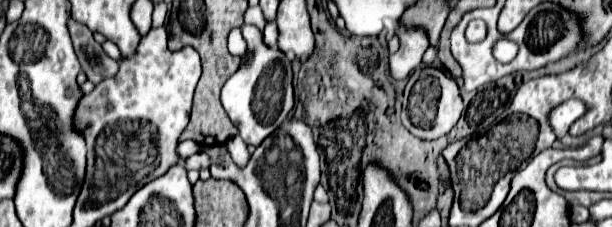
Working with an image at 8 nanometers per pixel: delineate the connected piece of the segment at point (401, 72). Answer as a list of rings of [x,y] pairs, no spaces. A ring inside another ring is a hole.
[[[395,22],[395,32],[399,36],[399,50],[389,56],[391,76],[397,80],[407,78],[415,68],[421,66],[421,58],[429,48],[429,36],[423,26],[409,26],[401,30],[401,22]]]

